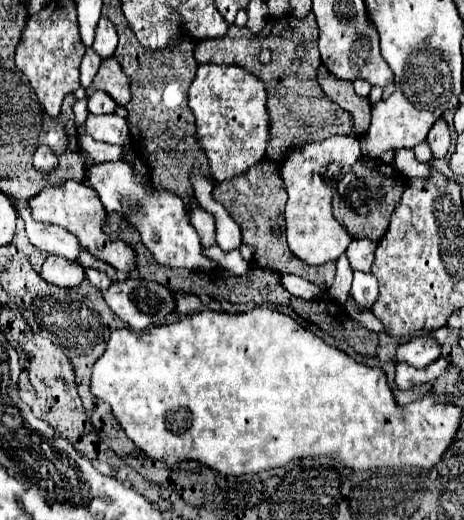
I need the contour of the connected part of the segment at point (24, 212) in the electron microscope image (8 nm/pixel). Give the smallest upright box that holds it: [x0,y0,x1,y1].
[18,206,82,260]

